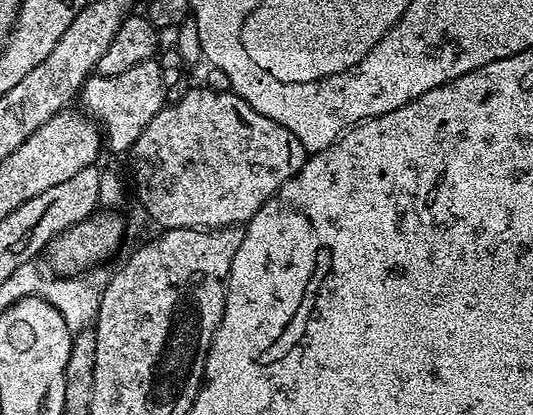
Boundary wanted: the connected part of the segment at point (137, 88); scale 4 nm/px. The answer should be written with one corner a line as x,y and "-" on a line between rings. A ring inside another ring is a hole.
157,60
140,62
135,64
135,68
127,68
127,72
114,78
94,73
81,87
79,102
85,105
84,113
100,127
104,145
108,149
110,146
117,154
124,150
125,153
132,151
143,128
147,128
147,124
151,124
154,116
167,105
161,63

